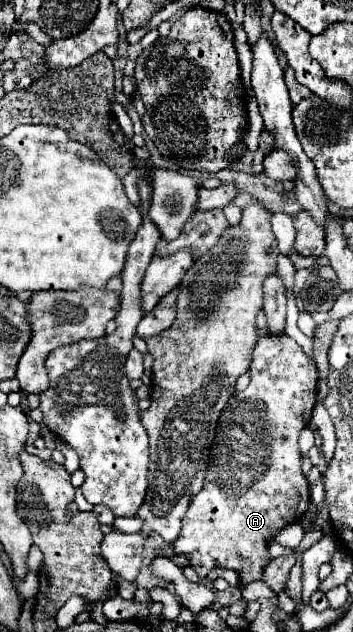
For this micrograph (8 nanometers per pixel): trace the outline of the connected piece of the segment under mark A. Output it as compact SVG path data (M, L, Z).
M261 335L249 367L251 383L245 391L235 393L225 411L219 415L215 441L209 453L203 489L191 501L181 533L173 543L175 555L187 555L189 567L205 579L213 567L231 569L239 575L239 587L263 577L271 561L269 543L287 525L297 523L309 509L309 483L301 473L301 451L297 445L299 431L309 425L311 411L317 403L317 367L289 335Z

